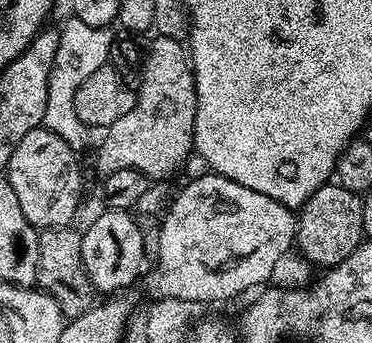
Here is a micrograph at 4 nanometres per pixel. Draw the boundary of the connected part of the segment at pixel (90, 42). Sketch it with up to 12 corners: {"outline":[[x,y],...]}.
{"outline":[[68,19],[47,88],[44,129],[72,150],[89,142],[75,92],[106,65],[109,32]]}

